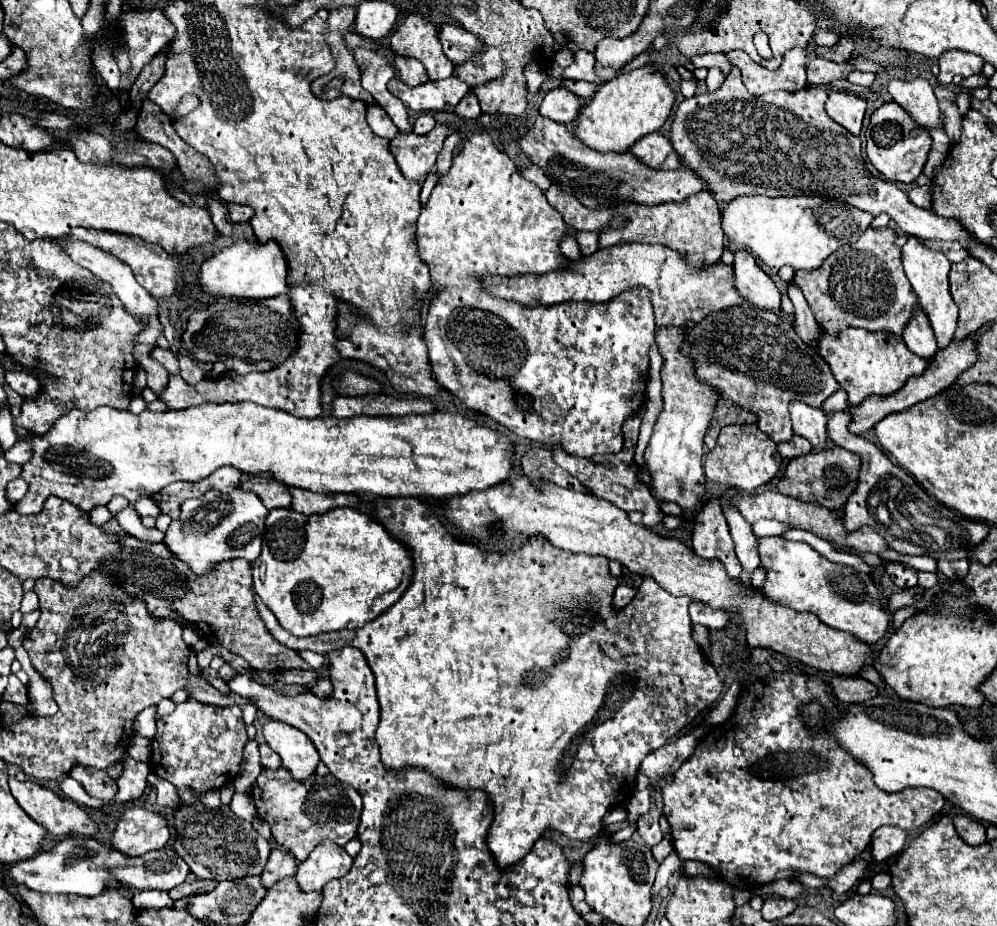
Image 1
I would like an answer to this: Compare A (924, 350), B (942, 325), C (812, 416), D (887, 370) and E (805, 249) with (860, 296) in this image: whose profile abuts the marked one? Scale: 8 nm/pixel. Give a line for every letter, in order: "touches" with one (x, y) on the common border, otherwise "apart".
A: touches (908, 319)
B: touches (908, 279)
C: apart
D: touches (862, 328)
E: touches (833, 252)

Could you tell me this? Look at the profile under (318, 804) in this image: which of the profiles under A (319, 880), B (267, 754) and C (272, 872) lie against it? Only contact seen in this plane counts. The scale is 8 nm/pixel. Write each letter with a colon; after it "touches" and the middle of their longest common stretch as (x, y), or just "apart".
A: touches (318, 843)
B: touches (273, 769)
C: touches (286, 850)

